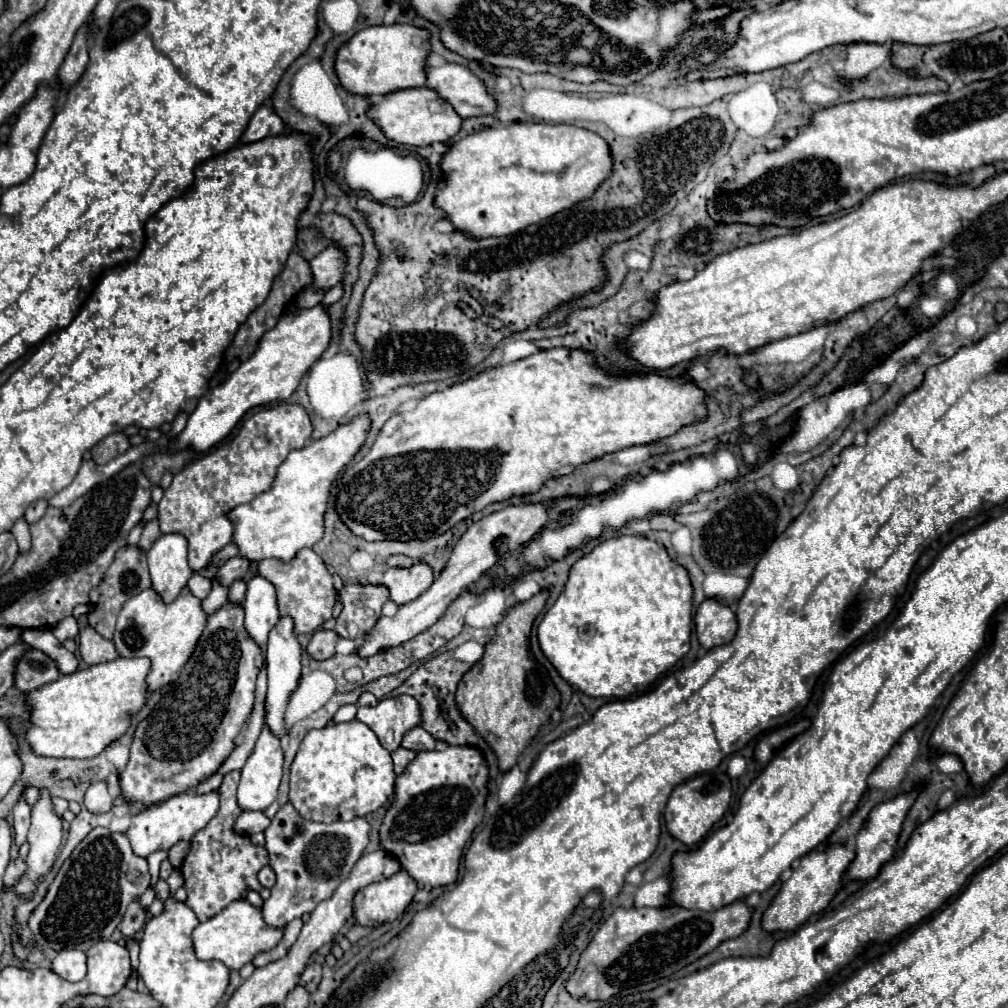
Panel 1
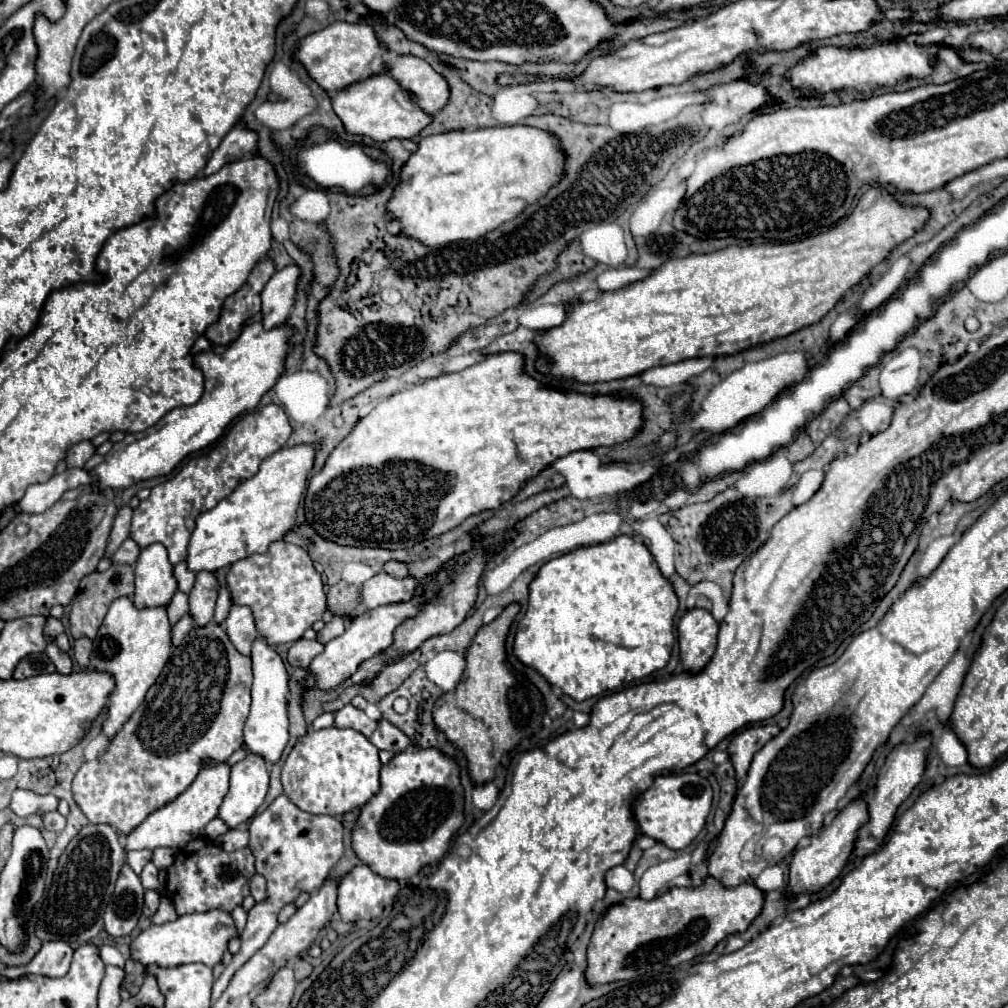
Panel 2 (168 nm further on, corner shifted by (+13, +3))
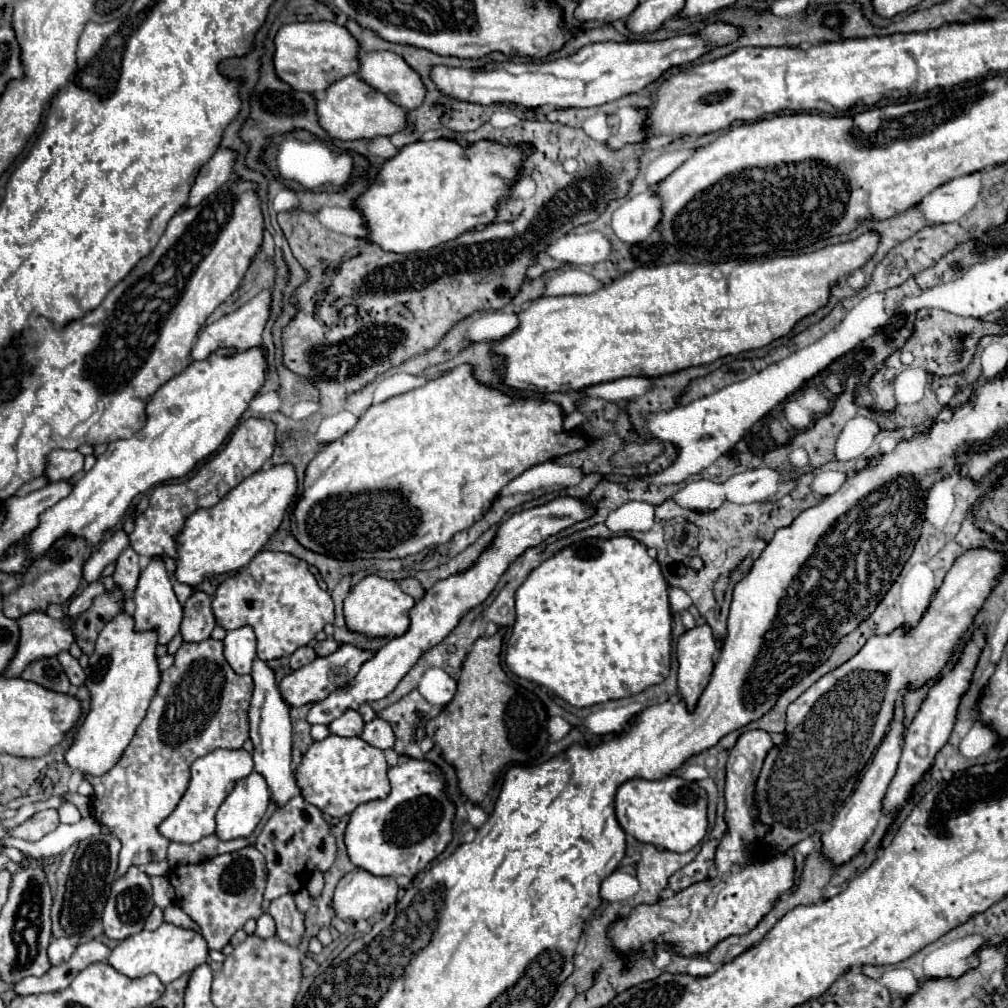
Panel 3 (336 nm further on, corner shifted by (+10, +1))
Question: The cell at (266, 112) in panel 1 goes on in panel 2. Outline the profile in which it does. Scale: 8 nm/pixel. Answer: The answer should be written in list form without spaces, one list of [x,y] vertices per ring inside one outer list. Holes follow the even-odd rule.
[[[237,123],[221,141],[221,145],[213,151],[211,159],[207,161],[203,175],[213,175],[217,173],[223,165],[239,161],[239,159],[249,159],[257,153],[257,135],[249,131],[243,123]]]

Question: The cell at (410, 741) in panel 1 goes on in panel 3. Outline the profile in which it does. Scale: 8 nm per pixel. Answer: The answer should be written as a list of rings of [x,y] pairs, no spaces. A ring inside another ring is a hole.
[[[374,717],[370,723],[364,725],[364,731],[360,735],[368,745],[378,747],[378,749],[392,749],[394,747],[394,731],[390,723],[384,719]]]

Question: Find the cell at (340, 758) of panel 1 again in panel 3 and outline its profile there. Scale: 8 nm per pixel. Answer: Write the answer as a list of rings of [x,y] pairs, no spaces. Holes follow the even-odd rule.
[[[328,735],[322,741],[314,741],[302,755],[300,765],[294,769],[302,797],[310,805],[316,805],[322,813],[332,817],[350,815],[362,803],[384,799],[390,791],[386,771],[388,765],[382,749],[368,745],[360,737],[340,735]]]

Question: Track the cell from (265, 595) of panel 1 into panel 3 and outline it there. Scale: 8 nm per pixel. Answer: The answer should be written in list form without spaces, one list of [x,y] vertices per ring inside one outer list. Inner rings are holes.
[[[238,627],[238,631],[228,631],[224,637],[224,655],[236,673],[250,673],[252,659],[256,657],[254,629]]]

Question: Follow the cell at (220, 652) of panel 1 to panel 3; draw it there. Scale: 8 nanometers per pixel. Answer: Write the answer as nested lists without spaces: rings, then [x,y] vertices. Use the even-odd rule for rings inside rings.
[[[210,637],[202,643],[182,643],[182,647],[176,651],[174,665],[162,673],[158,693],[150,701],[148,713],[138,725],[130,745],[122,753],[122,759],[118,759],[118,763],[106,771],[106,775],[84,775],[84,779],[94,787],[90,797],[94,819],[108,827],[110,833],[116,835],[122,843],[118,875],[124,875],[130,865],[146,865],[166,857],[166,847],[170,841],[158,833],[158,825],[174,811],[184,791],[188,789],[190,767],[198,757],[220,747],[242,749],[244,741],[248,739],[248,707],[252,689],[252,675],[238,675],[226,663],[222,641]]]

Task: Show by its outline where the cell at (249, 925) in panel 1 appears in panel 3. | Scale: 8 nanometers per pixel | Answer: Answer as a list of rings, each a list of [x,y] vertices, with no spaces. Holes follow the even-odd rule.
[[[162,923],[158,929],[148,931],[142,929],[140,933],[126,937],[120,941],[110,955],[110,965],[126,975],[126,977],[142,977],[148,973],[154,973],[160,977],[162,983],[170,983],[184,973],[194,971],[198,965],[210,961],[210,949],[206,947],[206,939],[202,939],[202,933],[198,931],[186,931],[184,927],[172,925],[172,923]]]

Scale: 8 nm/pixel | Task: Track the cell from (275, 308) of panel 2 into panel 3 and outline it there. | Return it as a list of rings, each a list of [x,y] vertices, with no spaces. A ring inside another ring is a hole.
[[[264,289],[260,291],[252,301],[248,301],[246,305],[242,305],[240,309],[236,309],[234,313],[224,315],[222,319],[218,319],[212,325],[206,325],[202,329],[202,333],[198,335],[198,341],[192,349],[192,359],[206,359],[216,347],[236,347],[238,351],[244,351],[248,347],[256,347],[262,343],[262,331],[270,319],[270,305],[272,305],[272,289]]]

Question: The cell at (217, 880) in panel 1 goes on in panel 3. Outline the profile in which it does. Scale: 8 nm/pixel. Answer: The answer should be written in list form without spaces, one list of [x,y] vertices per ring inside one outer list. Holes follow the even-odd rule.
[[[244,847],[234,853],[218,855],[202,863],[178,865],[168,873],[176,891],[174,903],[198,923],[210,949],[222,949],[230,937],[244,927],[250,917],[262,915],[262,895],[266,887],[266,863],[256,847]]]

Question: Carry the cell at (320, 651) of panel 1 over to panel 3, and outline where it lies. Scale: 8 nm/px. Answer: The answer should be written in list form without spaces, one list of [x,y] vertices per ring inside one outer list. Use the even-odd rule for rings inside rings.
[[[306,645],[306,647],[300,647],[300,649],[296,649],[296,651],[292,653],[292,657],[290,657],[290,667],[292,667],[292,669],[300,669],[300,667],[312,663],[314,659],[316,659],[314,649]]]

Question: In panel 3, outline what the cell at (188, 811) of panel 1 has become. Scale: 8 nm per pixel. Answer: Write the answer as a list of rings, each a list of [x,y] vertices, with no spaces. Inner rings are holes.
[[[216,749],[196,759],[190,769],[192,769],[192,779],[184,797],[180,799],[178,807],[158,827],[158,831],[174,843],[196,843],[202,837],[214,833],[214,815],[218,807],[222,805],[226,795],[232,791],[234,783],[252,773],[254,761],[252,761],[252,755],[246,753],[244,749],[236,749],[236,751]]]

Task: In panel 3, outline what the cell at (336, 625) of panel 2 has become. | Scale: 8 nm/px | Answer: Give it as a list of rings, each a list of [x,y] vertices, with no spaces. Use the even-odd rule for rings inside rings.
[[[328,637],[328,639],[324,639],[324,641],[318,641],[318,645],[314,647],[314,651],[318,653],[318,657],[324,657],[324,655],[334,653],[338,647],[340,647],[340,643],[338,643],[334,637]]]

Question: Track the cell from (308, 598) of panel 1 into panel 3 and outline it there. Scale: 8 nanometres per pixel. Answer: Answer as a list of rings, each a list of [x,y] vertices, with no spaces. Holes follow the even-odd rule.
[[[260,551],[246,567],[228,577],[214,593],[212,609],[216,615],[216,623],[226,631],[238,629],[242,625],[252,627],[258,639],[258,657],[264,661],[290,657],[298,647],[308,645],[314,635],[324,629],[326,623],[334,621],[332,597],[324,589],[320,589],[316,577],[310,573],[310,565],[304,559],[294,559],[294,555],[286,555],[282,551]]]

